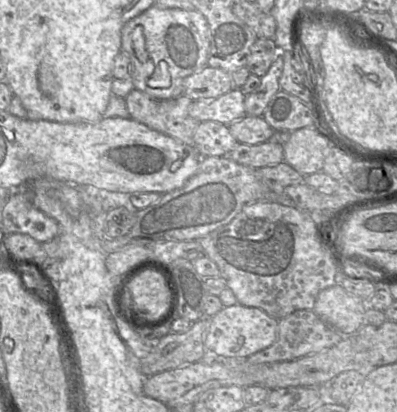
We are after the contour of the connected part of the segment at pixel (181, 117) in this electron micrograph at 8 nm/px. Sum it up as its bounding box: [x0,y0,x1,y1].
[125,89,199,145]

